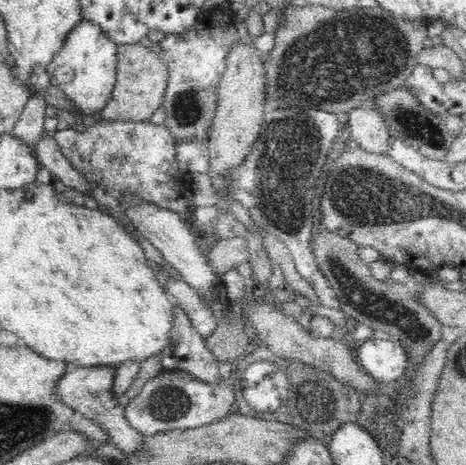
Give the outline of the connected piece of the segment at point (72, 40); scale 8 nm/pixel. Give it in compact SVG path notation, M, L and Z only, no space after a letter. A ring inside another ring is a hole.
M82 18L71 28L63 47L47 66L51 85L65 92L87 120L93 121L94 113L101 113L106 101L110 100L117 75L117 48L98 24Z

